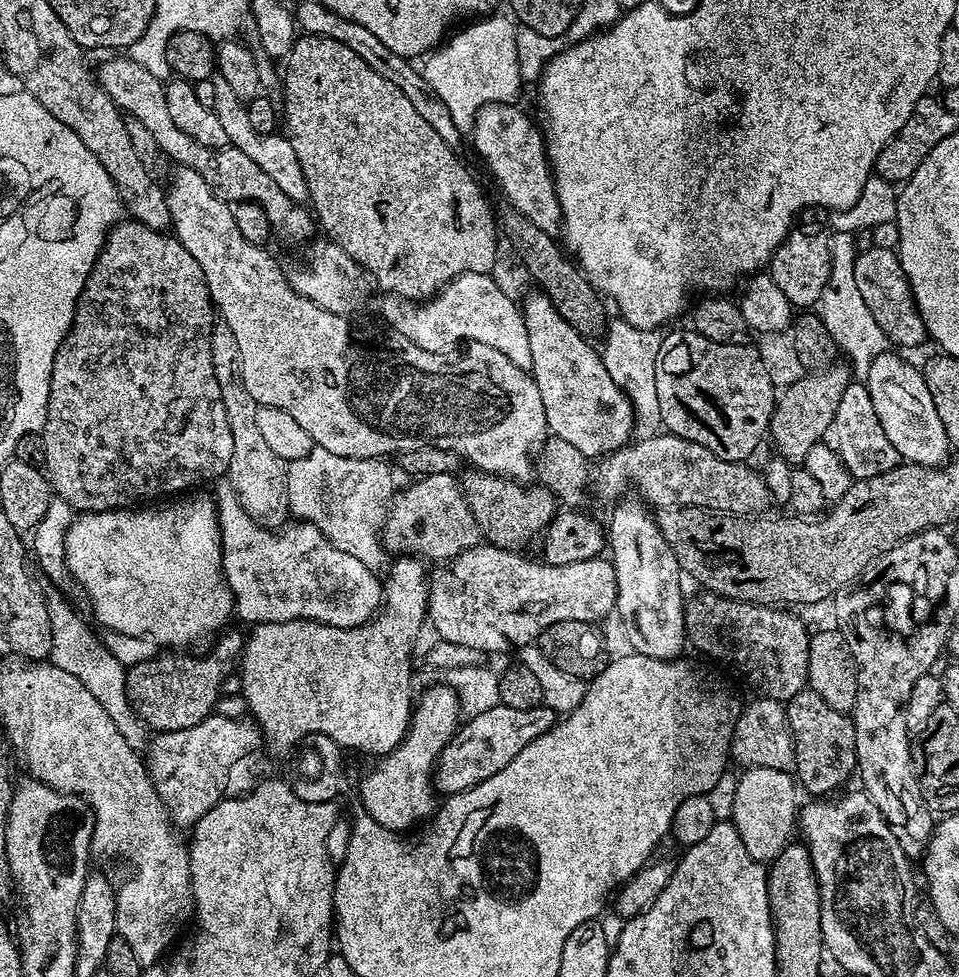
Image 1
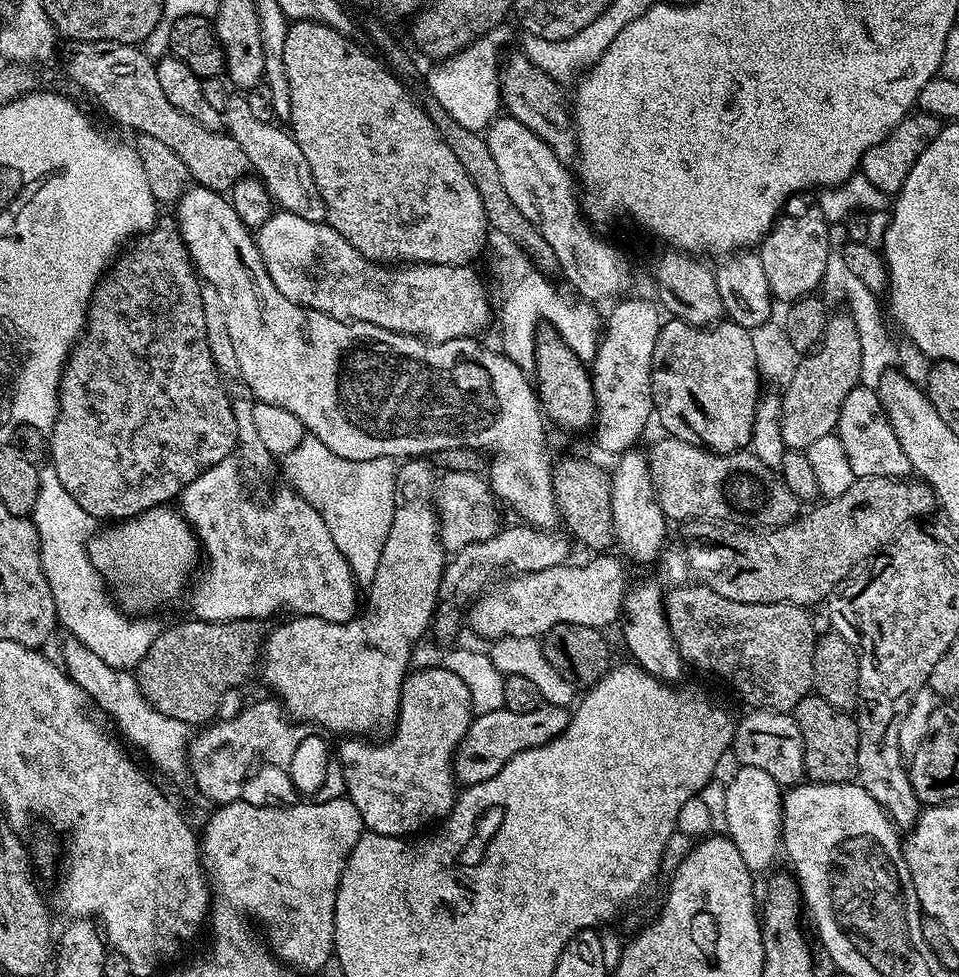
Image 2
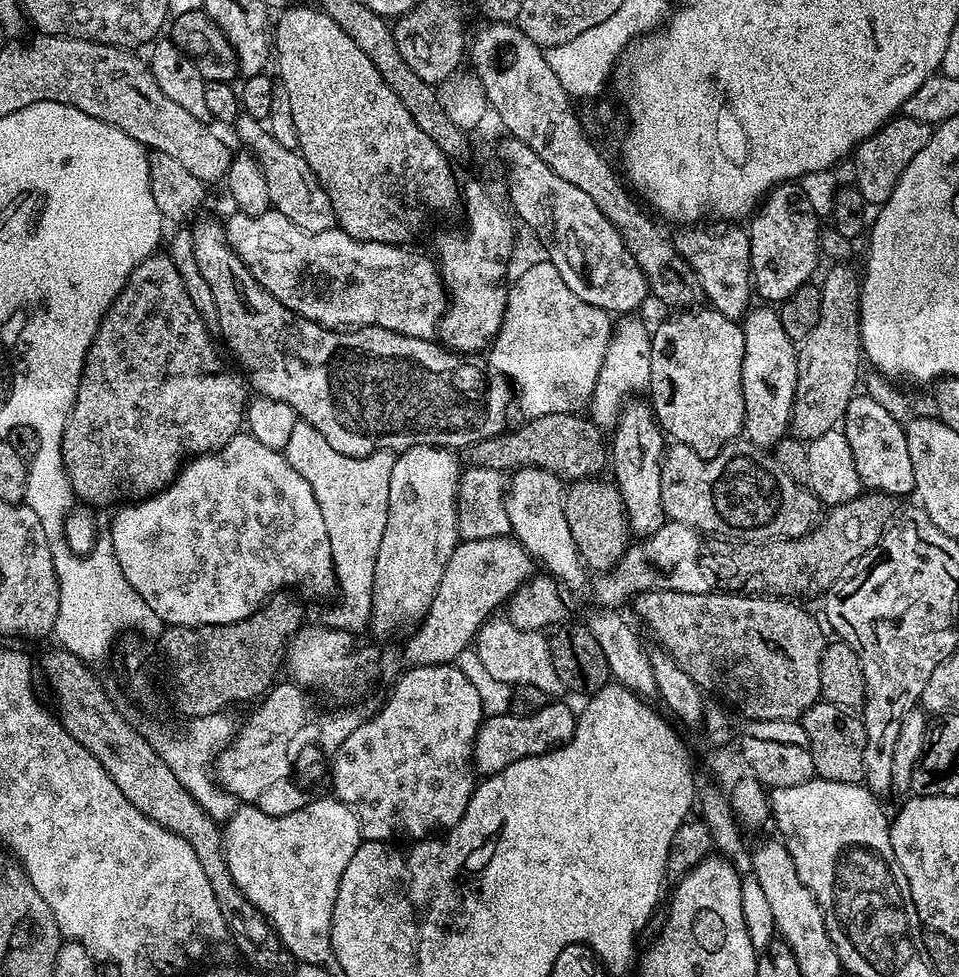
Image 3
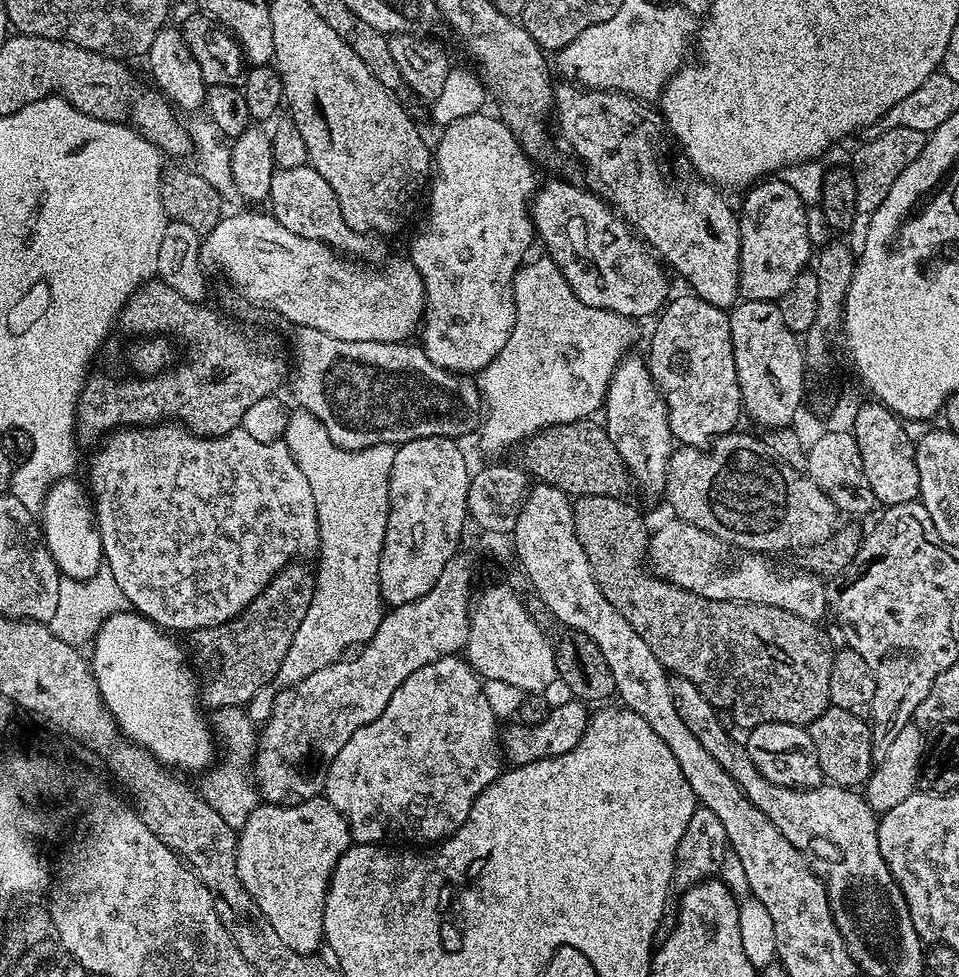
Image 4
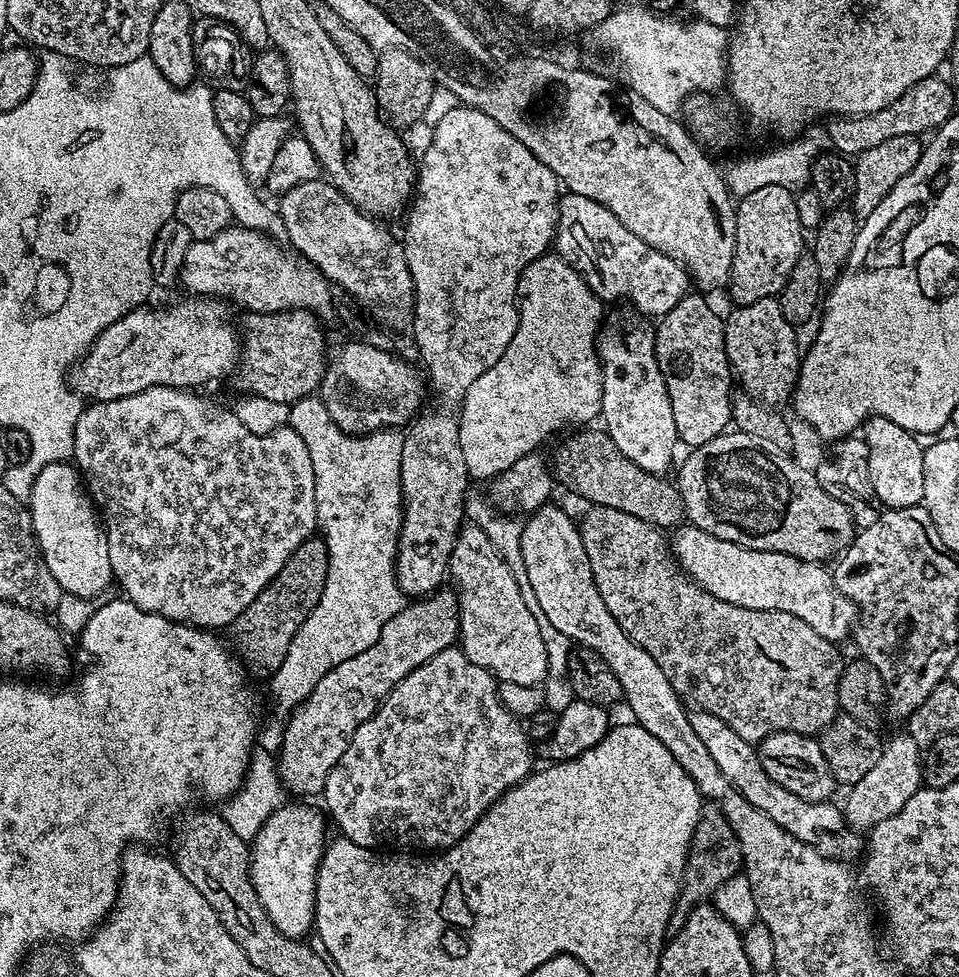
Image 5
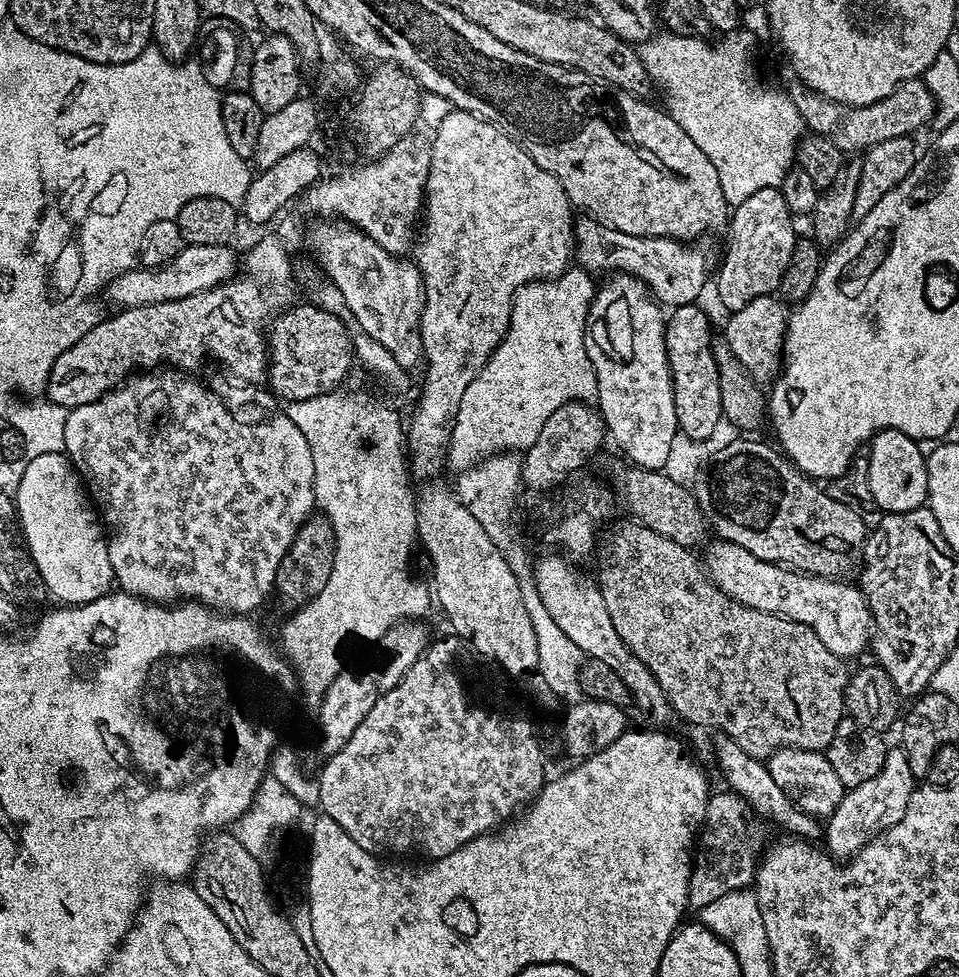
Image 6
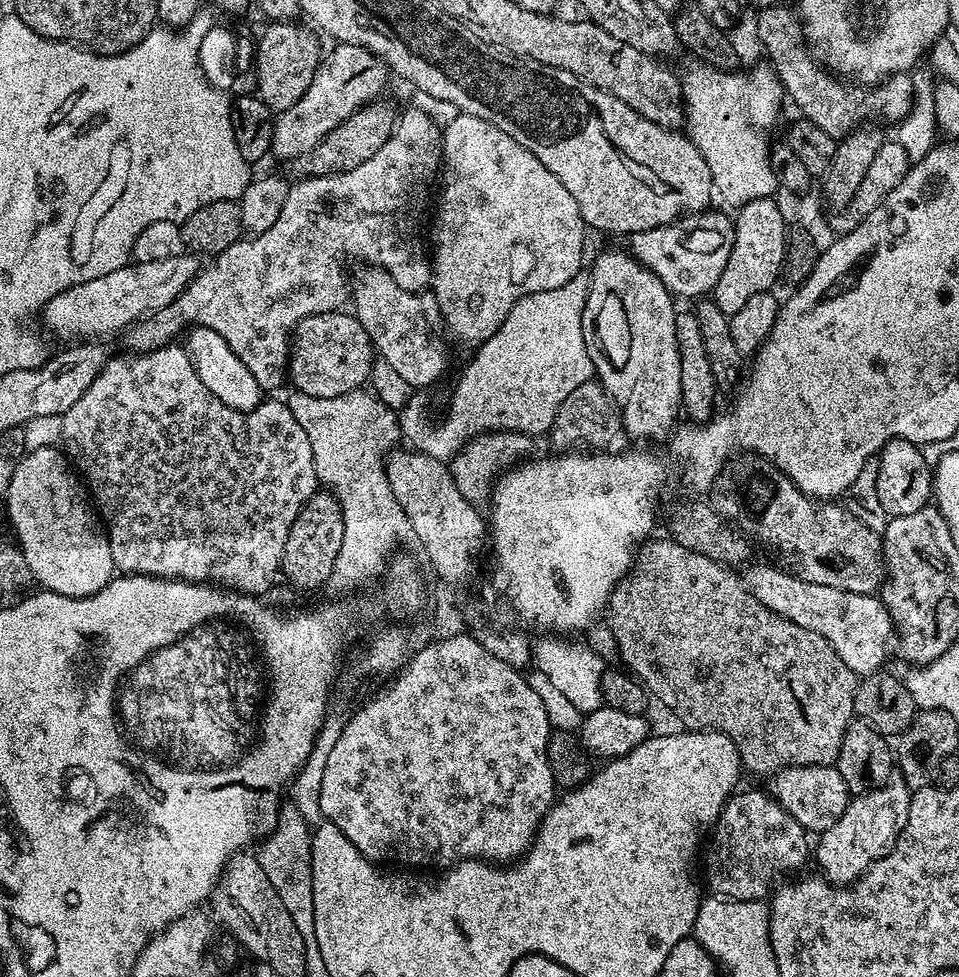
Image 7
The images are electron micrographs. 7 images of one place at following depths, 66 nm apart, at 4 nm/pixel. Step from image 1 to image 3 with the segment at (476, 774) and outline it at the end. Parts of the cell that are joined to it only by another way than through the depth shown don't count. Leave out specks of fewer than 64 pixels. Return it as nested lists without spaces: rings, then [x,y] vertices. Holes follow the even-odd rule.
[[[549,702],[534,714],[525,716],[490,716],[480,725],[472,747],[472,763],[481,777],[493,776],[506,770],[510,762],[518,762],[527,756],[541,756],[553,748],[561,748],[574,734],[577,713],[568,704]]]

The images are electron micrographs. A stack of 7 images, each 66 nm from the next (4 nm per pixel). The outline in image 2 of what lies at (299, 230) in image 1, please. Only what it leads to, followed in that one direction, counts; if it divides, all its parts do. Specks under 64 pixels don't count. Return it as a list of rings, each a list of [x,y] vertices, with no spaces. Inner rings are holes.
[[[80,42],[75,45],[76,48],[68,56],[68,76],[77,84],[78,87],[84,88],[84,92],[97,104],[98,107],[104,108],[104,112],[112,120],[117,120],[124,128],[133,128],[133,133],[158,138],[182,162],[186,162],[189,177],[199,187],[215,188],[217,192],[227,193],[239,180],[249,175],[250,165],[246,154],[242,154],[242,146],[234,142],[234,138],[225,134],[223,131],[211,132],[208,128],[203,128],[194,118],[182,114],[178,106],[172,105],[170,98],[162,91],[162,85],[158,82],[156,65],[153,57],[149,56],[143,47],[134,44],[105,44],[103,42]]]

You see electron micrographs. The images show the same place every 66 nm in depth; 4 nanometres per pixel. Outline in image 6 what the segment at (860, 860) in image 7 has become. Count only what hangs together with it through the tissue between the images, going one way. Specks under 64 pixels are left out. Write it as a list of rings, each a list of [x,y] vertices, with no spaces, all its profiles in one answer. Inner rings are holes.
[[[892,746],[888,748],[888,753],[886,754],[886,758],[882,762],[882,770],[878,770],[878,774],[874,774],[874,778],[870,778],[870,782],[862,782],[862,786],[854,786],[853,788],[847,789],[844,793],[844,797],[840,801],[837,806],[837,809],[834,810],[832,816],[827,817],[826,820],[826,836],[828,832],[828,845],[826,845],[826,851],[829,856],[835,858],[837,861],[844,862],[849,858],[856,855],[857,852],[861,852],[863,848],[868,845],[873,838],[879,836],[881,832],[888,831],[890,826],[894,826],[897,822],[902,819],[902,817],[906,814],[906,806],[910,802],[910,798],[912,797],[912,789],[917,787],[918,780],[912,776],[910,765],[907,761],[906,754],[903,752],[900,746]]]

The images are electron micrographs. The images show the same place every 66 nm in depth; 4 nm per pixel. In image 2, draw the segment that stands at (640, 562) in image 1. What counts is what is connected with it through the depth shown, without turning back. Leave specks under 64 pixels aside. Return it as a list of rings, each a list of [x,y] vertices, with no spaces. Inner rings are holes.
[[[643,451],[621,452],[615,461],[616,469],[611,469],[612,478],[612,534],[615,543],[625,552],[629,561],[641,560],[648,564],[665,551],[664,539],[668,536],[669,521],[656,497],[656,487],[650,474],[647,455]],[[640,584],[629,587],[624,593],[622,624],[624,620],[624,644],[633,661],[645,672],[657,676],[661,682],[680,682],[686,671],[686,665],[678,646],[674,642],[674,634],[668,625],[666,596],[656,584]]]

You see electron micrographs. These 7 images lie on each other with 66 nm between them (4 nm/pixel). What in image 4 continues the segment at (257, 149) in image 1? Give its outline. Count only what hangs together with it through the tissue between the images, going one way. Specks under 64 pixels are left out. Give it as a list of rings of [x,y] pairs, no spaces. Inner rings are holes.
[[[308,164],[293,168],[277,167],[270,178],[267,203],[272,204],[271,215],[275,216],[278,222],[282,222],[282,226],[286,226],[290,234],[302,234],[302,238],[317,240],[352,258],[360,258],[356,256],[364,256],[372,248],[373,237],[356,232],[349,226],[346,218],[342,216],[334,190],[330,190],[330,182],[326,182],[326,178],[322,178],[322,174],[318,174],[318,170]]]

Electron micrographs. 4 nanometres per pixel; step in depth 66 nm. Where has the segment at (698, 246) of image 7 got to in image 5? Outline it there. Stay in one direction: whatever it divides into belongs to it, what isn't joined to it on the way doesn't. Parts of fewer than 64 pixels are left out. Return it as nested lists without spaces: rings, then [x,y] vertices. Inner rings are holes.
[[[582,194],[561,195],[556,206],[554,248],[601,302],[629,300],[636,307],[633,309],[645,318],[665,316],[678,306],[681,298],[689,295],[690,277],[681,264],[642,242],[638,234],[630,234],[606,206],[582,198]]]

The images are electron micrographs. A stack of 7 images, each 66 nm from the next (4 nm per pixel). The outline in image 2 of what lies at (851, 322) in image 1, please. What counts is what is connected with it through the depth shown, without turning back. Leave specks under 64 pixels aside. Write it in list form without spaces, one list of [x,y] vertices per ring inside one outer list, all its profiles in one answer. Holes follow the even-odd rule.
[[[834,222],[828,227],[828,242],[831,249],[827,256],[826,274],[823,276],[821,291],[827,301],[846,301],[848,314],[852,317],[855,328],[859,332],[859,342],[862,345],[862,369],[859,375],[860,385],[863,388],[878,390],[881,380],[890,369],[893,369],[898,360],[898,348],[890,338],[890,334],[882,320],[882,314],[878,306],[877,295],[864,286],[862,280],[852,273],[845,256],[840,249],[847,242],[847,228],[845,223]]]

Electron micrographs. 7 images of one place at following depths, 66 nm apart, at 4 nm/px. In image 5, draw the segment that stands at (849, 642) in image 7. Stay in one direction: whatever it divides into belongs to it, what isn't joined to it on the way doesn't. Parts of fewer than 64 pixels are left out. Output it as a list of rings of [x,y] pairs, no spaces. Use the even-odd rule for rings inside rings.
[[[691,522],[681,523],[671,536],[670,551],[676,557],[680,569],[698,586],[714,594],[714,598],[722,598],[722,602],[730,602],[730,606],[746,606],[746,610],[774,610],[794,614],[794,618],[802,618],[802,622],[806,622],[810,630],[822,634],[822,638],[833,642],[841,642],[847,636],[849,639],[858,620],[856,605],[836,589],[831,571],[823,563],[799,560],[790,554],[770,550],[750,550],[746,546],[726,542],[726,538],[714,538],[714,534],[706,534],[706,530],[694,527]]]

